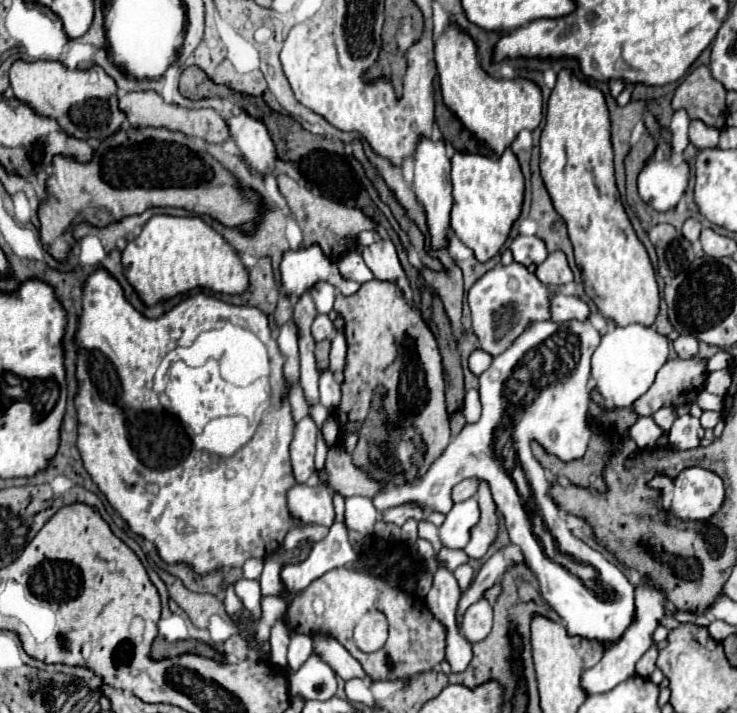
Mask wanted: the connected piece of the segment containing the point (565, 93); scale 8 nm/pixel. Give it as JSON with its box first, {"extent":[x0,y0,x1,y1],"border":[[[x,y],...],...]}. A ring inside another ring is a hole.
{"extent":[540,68,660,326],"border":[[[562,68],[558,72],[556,86],[548,98],[546,124],[540,136],[540,172],[552,196],[556,212],[564,218],[568,226],[568,236],[574,246],[576,264],[582,268],[584,290],[596,304],[598,312],[604,318],[612,320],[616,326],[626,326],[632,322],[638,322],[642,326],[652,326],[660,310],[660,292],[646,248],[638,240],[626,216],[626,210],[620,202],[620,192],[616,188],[606,98],[602,90],[582,82],[568,68]]]}

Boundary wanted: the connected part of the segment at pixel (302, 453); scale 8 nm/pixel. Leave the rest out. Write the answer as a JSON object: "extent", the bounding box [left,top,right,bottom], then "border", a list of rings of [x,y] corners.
{"extent":[290,416,317,482],"border":[[[310,416],[296,423],[290,444],[290,461],[296,482],[306,482],[315,471],[317,433],[316,422]]]}

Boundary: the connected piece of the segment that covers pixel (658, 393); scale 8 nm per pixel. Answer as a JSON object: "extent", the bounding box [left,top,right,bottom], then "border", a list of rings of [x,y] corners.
{"extent":[634,358,708,416],"border":[[[676,358],[668,360],[652,388],[634,402],[634,410],[640,416],[652,416],[660,408],[678,408],[688,400],[694,400],[702,392],[708,378],[706,358]]]}

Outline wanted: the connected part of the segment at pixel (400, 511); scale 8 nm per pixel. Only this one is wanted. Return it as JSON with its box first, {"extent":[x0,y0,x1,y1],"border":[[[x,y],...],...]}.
{"extent":[380,504,426,526],"border":[[[406,504],[406,506],[396,506],[396,508],[388,508],[380,514],[380,520],[382,522],[394,522],[396,526],[402,526],[408,518],[416,518],[416,520],[422,520],[426,514],[414,506],[414,504]]]}

